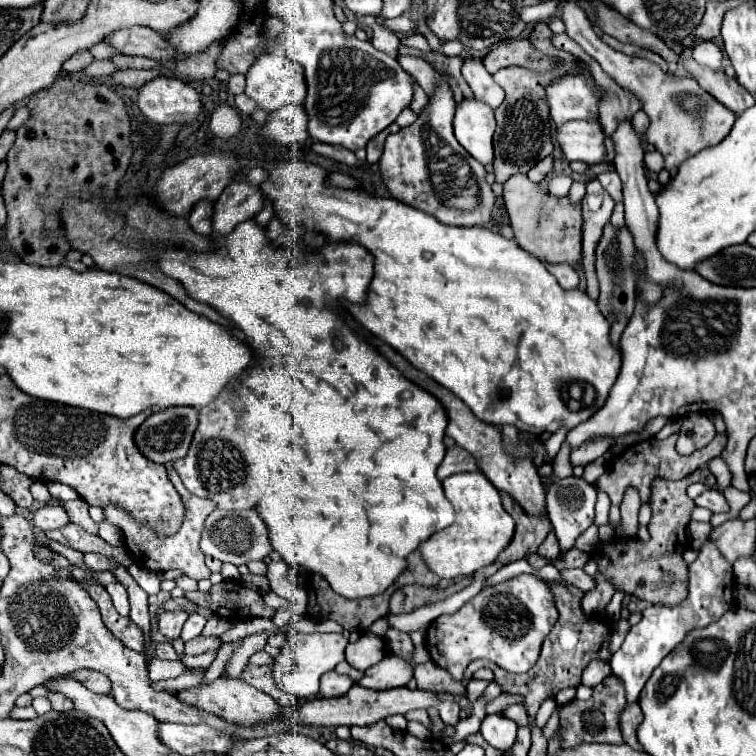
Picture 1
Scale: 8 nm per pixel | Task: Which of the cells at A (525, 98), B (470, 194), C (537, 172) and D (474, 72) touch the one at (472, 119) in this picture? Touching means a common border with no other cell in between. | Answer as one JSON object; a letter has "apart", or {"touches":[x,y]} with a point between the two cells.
{"A":{"touches":[493,135]},"B":{"touches":[459,142]},"C":"apart","D":{"touches":[484,103]}}

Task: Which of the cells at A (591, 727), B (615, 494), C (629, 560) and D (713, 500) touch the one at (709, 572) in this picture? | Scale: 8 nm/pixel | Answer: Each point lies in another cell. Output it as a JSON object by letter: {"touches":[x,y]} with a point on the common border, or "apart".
{"A":{"touches":[622,685]},"B":"apart","C":{"touches":[684,598]},"D":"apart"}

